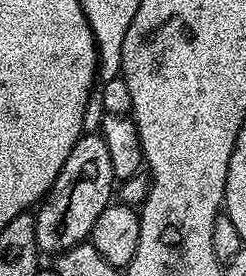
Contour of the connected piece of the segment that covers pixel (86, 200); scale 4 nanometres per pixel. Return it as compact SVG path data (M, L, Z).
M85 133L77 145L73 145L73 153L69 153L65 165L61 165L57 181L53 181L34 212L35 236L40 252L67 251L84 242L90 236L97 217L101 217L101 213L112 202L116 183L109 148L105 146L102 134Z

